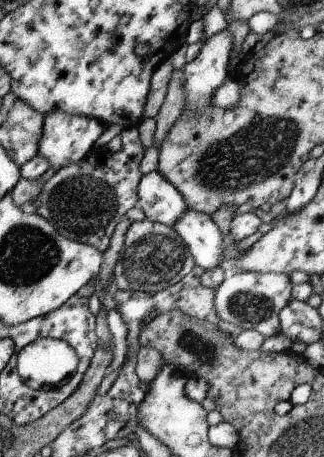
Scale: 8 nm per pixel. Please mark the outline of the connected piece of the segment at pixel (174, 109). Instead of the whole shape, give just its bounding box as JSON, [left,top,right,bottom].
[153,67,184,147]

